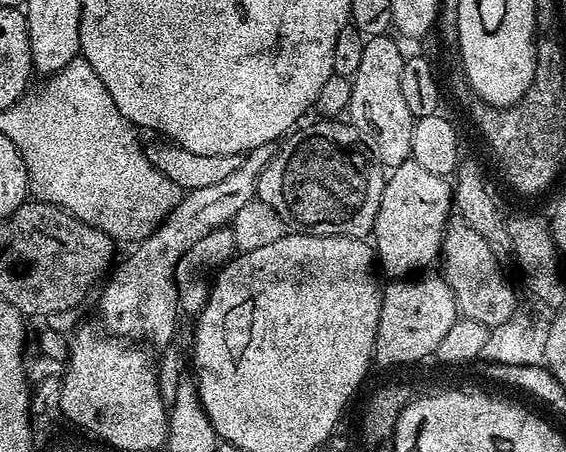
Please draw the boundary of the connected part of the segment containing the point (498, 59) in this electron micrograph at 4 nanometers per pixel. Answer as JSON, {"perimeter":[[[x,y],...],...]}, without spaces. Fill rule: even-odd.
{"perimeter":[[[455,25],[459,43],[458,64],[472,94],[480,97],[484,106],[507,109],[517,105],[529,91],[535,74],[535,43],[537,33],[463,33],[463,25]]]}

